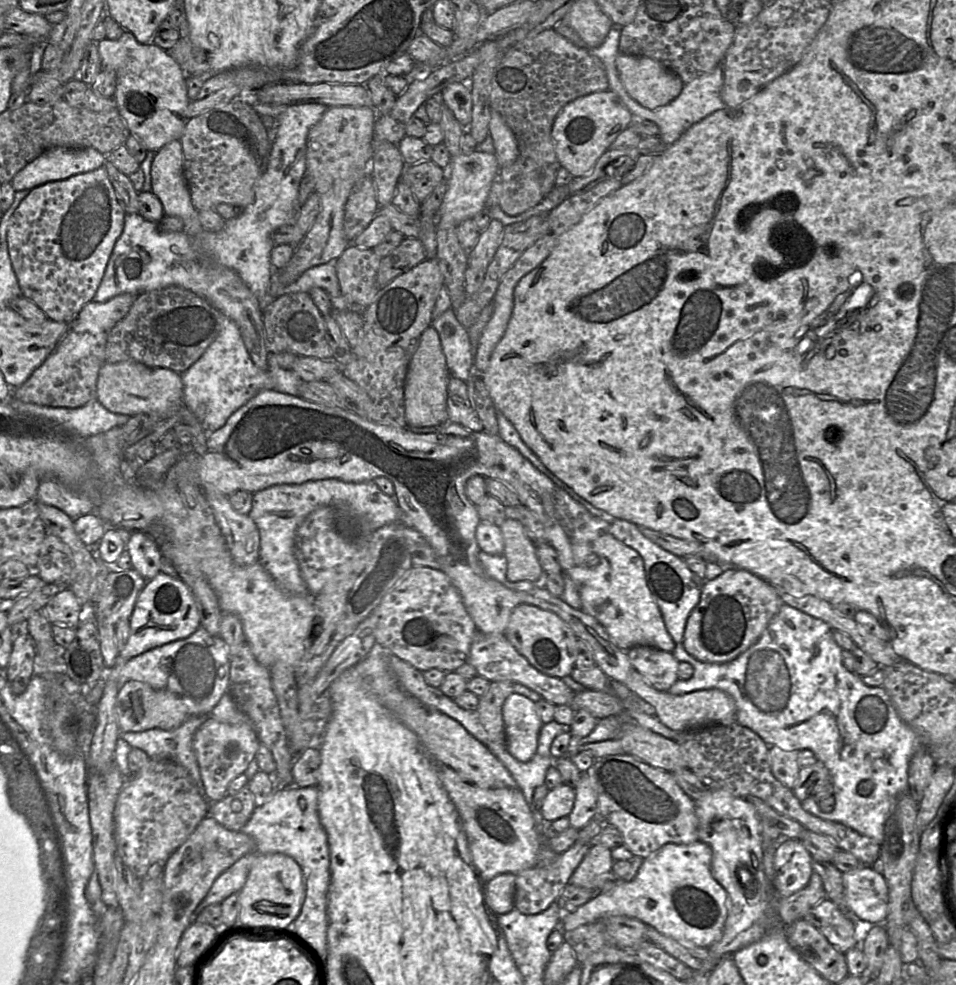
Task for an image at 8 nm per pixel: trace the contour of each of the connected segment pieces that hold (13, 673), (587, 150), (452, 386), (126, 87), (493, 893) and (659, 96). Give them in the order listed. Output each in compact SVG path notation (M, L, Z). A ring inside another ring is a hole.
M29 636L18 638L12 644L6 673L13 694L23 694L31 678L36 674L35 655L36 648Z
M610 89L594 92L569 102L558 113L552 128L552 138L559 164L574 177L589 175L598 159L633 120L631 111Z
M453 376L448 382L447 411L449 422L460 424L475 432L484 430L483 423L470 402L466 383Z
M130 30L116 40L105 38L98 43L102 69L112 69L117 76L114 100L131 133L144 144L146 150L157 152L165 144L180 140L186 124L190 102L186 75L178 63L154 44L142 44Z
M503 873L485 884L485 894L490 908L497 914L506 914L515 908L516 874Z
M619 52L616 66L628 93L643 107L651 110L673 101L684 87L678 74L649 57Z

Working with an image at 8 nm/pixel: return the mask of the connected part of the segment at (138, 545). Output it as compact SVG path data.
M134 531L126 538L125 550L130 554L132 568L146 581L161 572L163 557L152 538L143 531Z

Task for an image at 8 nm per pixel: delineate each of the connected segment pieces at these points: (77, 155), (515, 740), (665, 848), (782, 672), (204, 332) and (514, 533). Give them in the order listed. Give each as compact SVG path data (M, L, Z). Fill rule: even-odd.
M92 147L47 149L12 179L15 191L31 190L47 182L64 180L104 166L106 156Z
M512 693L503 704L502 714L507 750L520 762L530 761L537 753L543 725L535 702L521 694Z
M705 842L691 844L667 843L646 857L636 876L631 881L624 881L613 871L601 874L595 879L593 898L572 912L564 912L559 928L563 931L573 930L581 925L591 923L603 917L627 916L635 918L655 928L661 934L671 937L686 945L708 948L722 938L728 917L728 896L725 889L714 879L711 872L713 851ZM607 880L616 880L616 885L607 892L602 892Z
M784 603L779 612L770 621L767 628L759 638L759 640L753 644L749 649L740 654L737 658L726 663L706 663L699 661L690 655L682 644L676 644L672 654L678 662L688 662L693 666L694 673L691 678L687 680L677 679L674 684L669 688L668 693L673 695L683 695L686 693L705 690L705 689L720 689L729 694L735 701L736 705L736 722L744 727L748 727L755 733L757 733L765 743L771 746L777 746L782 750L786 751L800 751L800 750L811 750L818 762L824 764L829 770L833 785L833 796L835 798L835 808L830 813L822 812L819 808L819 803L814 797L807 798L801 803L803 809L808 813L817 816L821 819L834 821L841 823L858 833L868 836L879 843L882 843L884 838L884 827L887 818L890 815L893 805L896 800L909 793L908 783L908 767L909 762L913 755L921 748L922 738L917 732L908 726L899 717L888 693L886 690L880 687L870 687L866 685L861 677L854 672L850 672L846 669L842 660L842 648L835 642L832 635L832 628L823 620L815 618L799 609L796 609L786 603ZM861 782L871 782L873 784L873 790L868 796L863 796L858 793L858 785Z
M168 286L137 296L129 312L111 329L106 363L136 361L151 368L183 373L218 336L222 313L204 298L181 286Z
M505 518L500 525L507 559L507 578L510 581L530 581L541 584L544 571L539 563L535 544L527 536L522 524Z

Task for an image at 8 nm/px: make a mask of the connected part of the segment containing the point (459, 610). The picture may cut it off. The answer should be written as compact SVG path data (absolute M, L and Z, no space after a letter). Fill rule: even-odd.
M413 566L371 613L378 618L375 630L377 646L421 672L430 669L439 669L445 673L455 671L467 662L472 642L477 633L477 627L467 612L457 588L445 573L430 567Z

